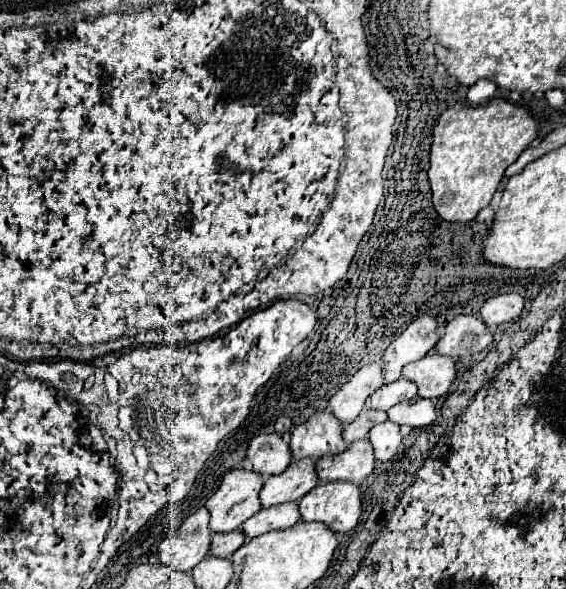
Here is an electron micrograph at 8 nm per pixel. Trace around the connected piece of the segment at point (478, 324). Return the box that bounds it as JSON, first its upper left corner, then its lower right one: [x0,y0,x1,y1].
[435,316,493,358]

